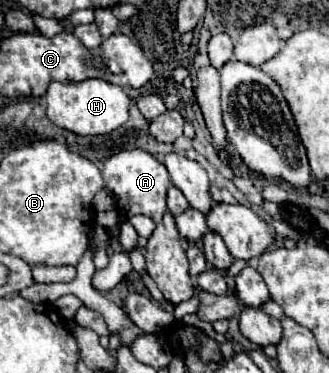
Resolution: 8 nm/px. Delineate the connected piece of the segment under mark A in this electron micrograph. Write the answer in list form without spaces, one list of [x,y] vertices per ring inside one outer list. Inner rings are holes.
[[[133,149],[133,151],[119,151],[111,155],[105,165],[103,165],[103,179],[105,187],[115,195],[115,205],[117,211],[123,217],[133,217],[133,215],[147,215],[153,221],[159,221],[163,213],[167,211],[167,189],[171,185],[169,173],[163,163],[159,163],[151,153],[143,149]]]

